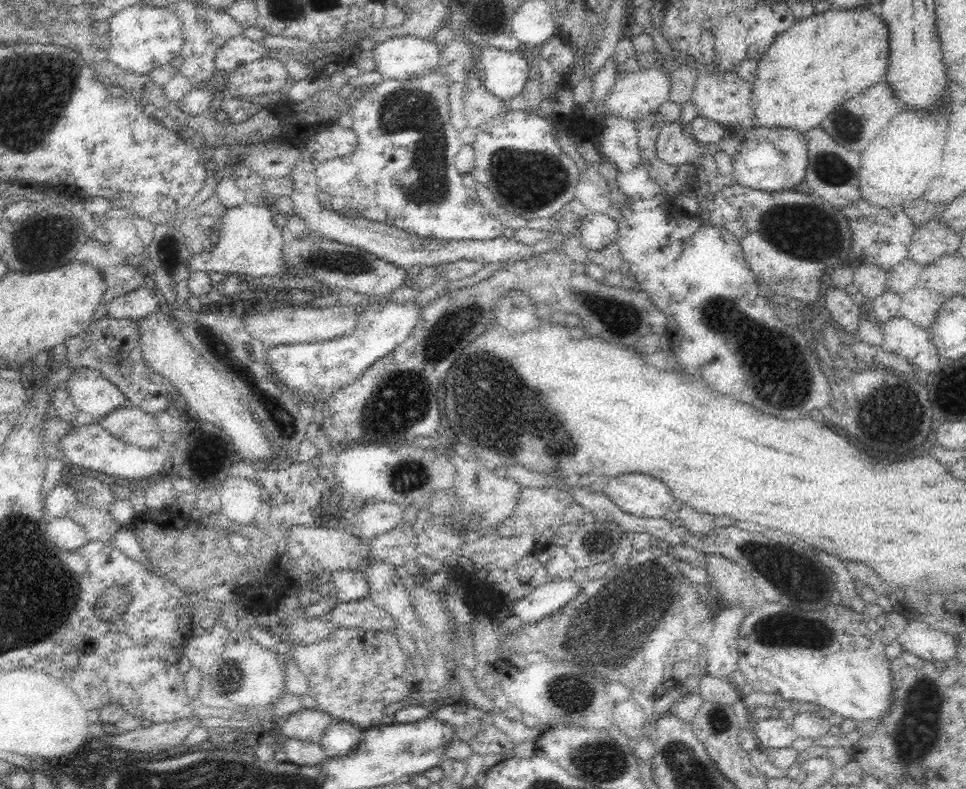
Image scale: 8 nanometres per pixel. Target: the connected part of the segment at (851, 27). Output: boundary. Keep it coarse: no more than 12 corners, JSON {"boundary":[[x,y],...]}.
{"boundary":[[869,2],[796,20],[753,68],[753,124],[819,128],[884,80]]}

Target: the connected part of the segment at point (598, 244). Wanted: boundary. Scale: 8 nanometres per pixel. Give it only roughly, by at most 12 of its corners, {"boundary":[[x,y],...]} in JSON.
{"boundary":[[592,213],[582,218],[583,250],[615,243],[617,215]]}

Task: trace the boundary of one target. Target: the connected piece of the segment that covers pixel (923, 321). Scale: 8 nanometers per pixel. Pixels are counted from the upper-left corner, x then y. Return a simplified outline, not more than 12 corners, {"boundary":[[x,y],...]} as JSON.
{"boundary":[[917,285],[902,295],[899,314],[929,329],[945,300]]}

